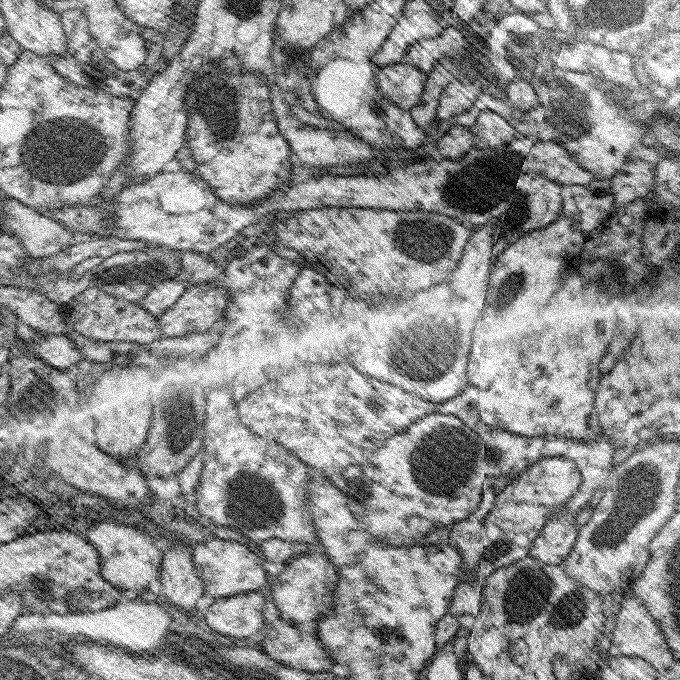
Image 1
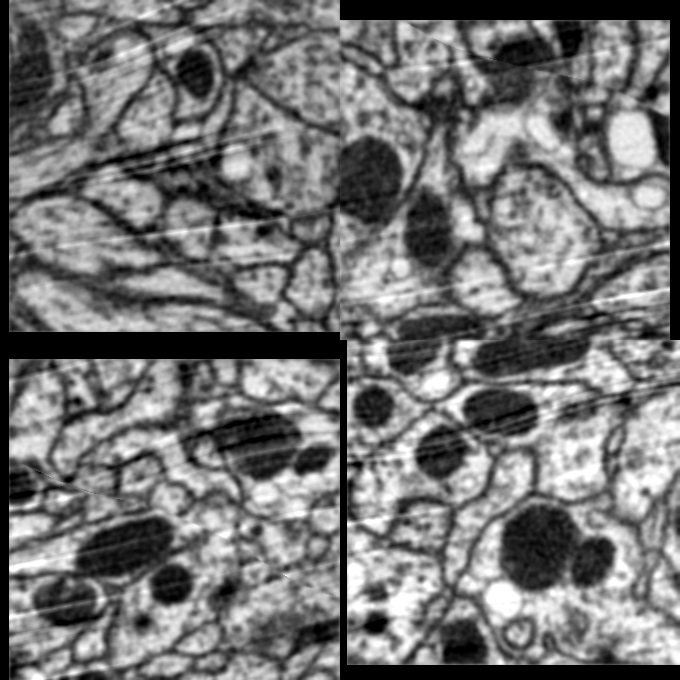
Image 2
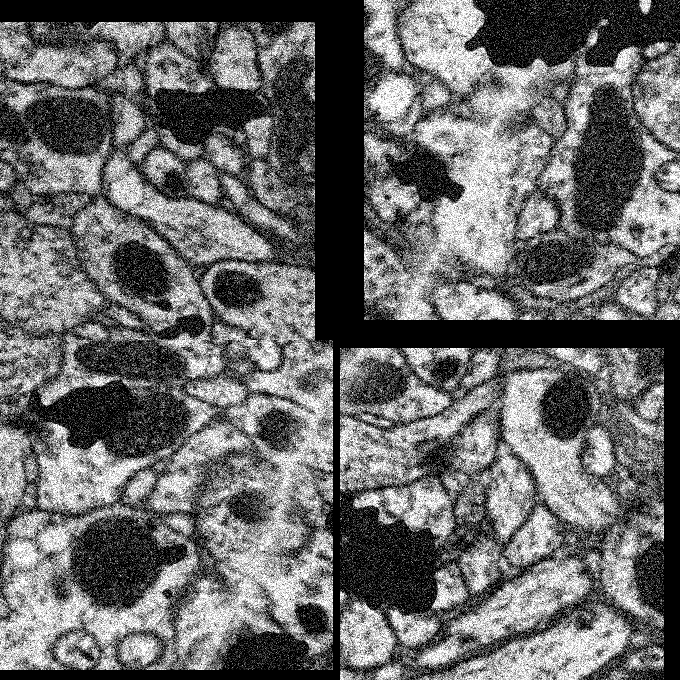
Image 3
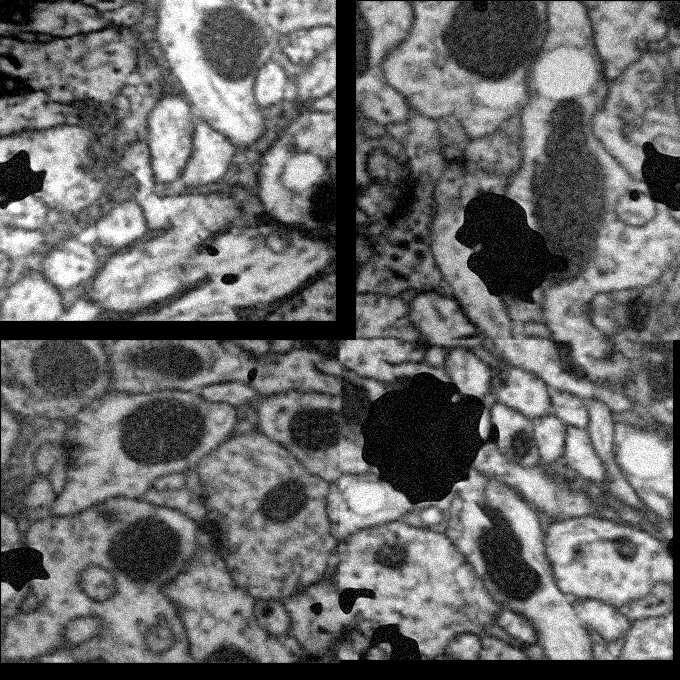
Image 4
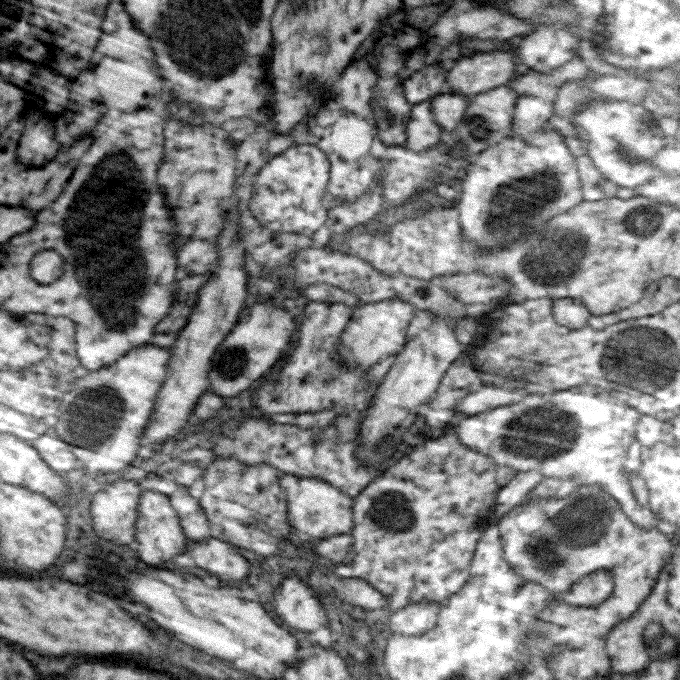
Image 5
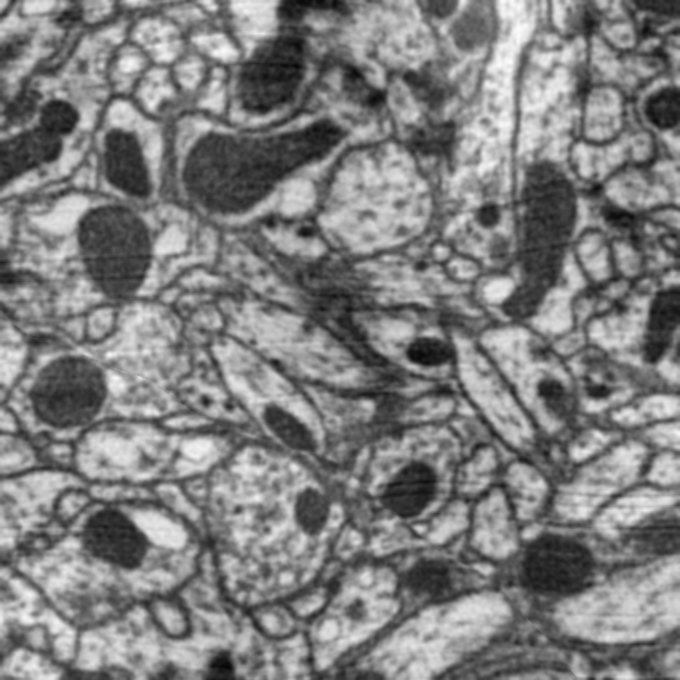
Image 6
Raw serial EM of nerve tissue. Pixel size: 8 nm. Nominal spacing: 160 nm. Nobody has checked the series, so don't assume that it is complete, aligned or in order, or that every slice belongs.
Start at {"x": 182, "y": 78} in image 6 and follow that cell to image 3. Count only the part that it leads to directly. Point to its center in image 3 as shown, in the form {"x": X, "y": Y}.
{"x": 204, "y": 183}

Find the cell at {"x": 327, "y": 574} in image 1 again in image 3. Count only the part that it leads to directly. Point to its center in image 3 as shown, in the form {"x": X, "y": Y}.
{"x": 365, "y": 638}

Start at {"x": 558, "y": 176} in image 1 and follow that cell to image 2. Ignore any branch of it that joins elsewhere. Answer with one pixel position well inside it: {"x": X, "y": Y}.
{"x": 165, "y": 444}

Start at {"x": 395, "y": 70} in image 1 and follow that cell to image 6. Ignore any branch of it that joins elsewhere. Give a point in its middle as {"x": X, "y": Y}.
{"x": 210, "y": 41}

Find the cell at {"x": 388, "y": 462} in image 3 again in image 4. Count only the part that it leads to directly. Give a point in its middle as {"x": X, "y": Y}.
{"x": 336, "y": 438}

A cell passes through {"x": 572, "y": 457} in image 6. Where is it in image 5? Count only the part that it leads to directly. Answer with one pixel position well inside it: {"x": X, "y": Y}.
{"x": 52, "y": 449}

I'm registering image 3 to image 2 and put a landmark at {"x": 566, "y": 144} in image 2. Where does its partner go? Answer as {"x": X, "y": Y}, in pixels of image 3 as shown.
{"x": 468, "y": 98}

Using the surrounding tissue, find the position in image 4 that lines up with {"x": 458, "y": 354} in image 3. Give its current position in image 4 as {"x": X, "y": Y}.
{"x": 489, "y": 336}

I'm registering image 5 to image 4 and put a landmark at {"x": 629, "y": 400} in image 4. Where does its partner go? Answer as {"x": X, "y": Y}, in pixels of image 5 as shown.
{"x": 362, "y": 88}

